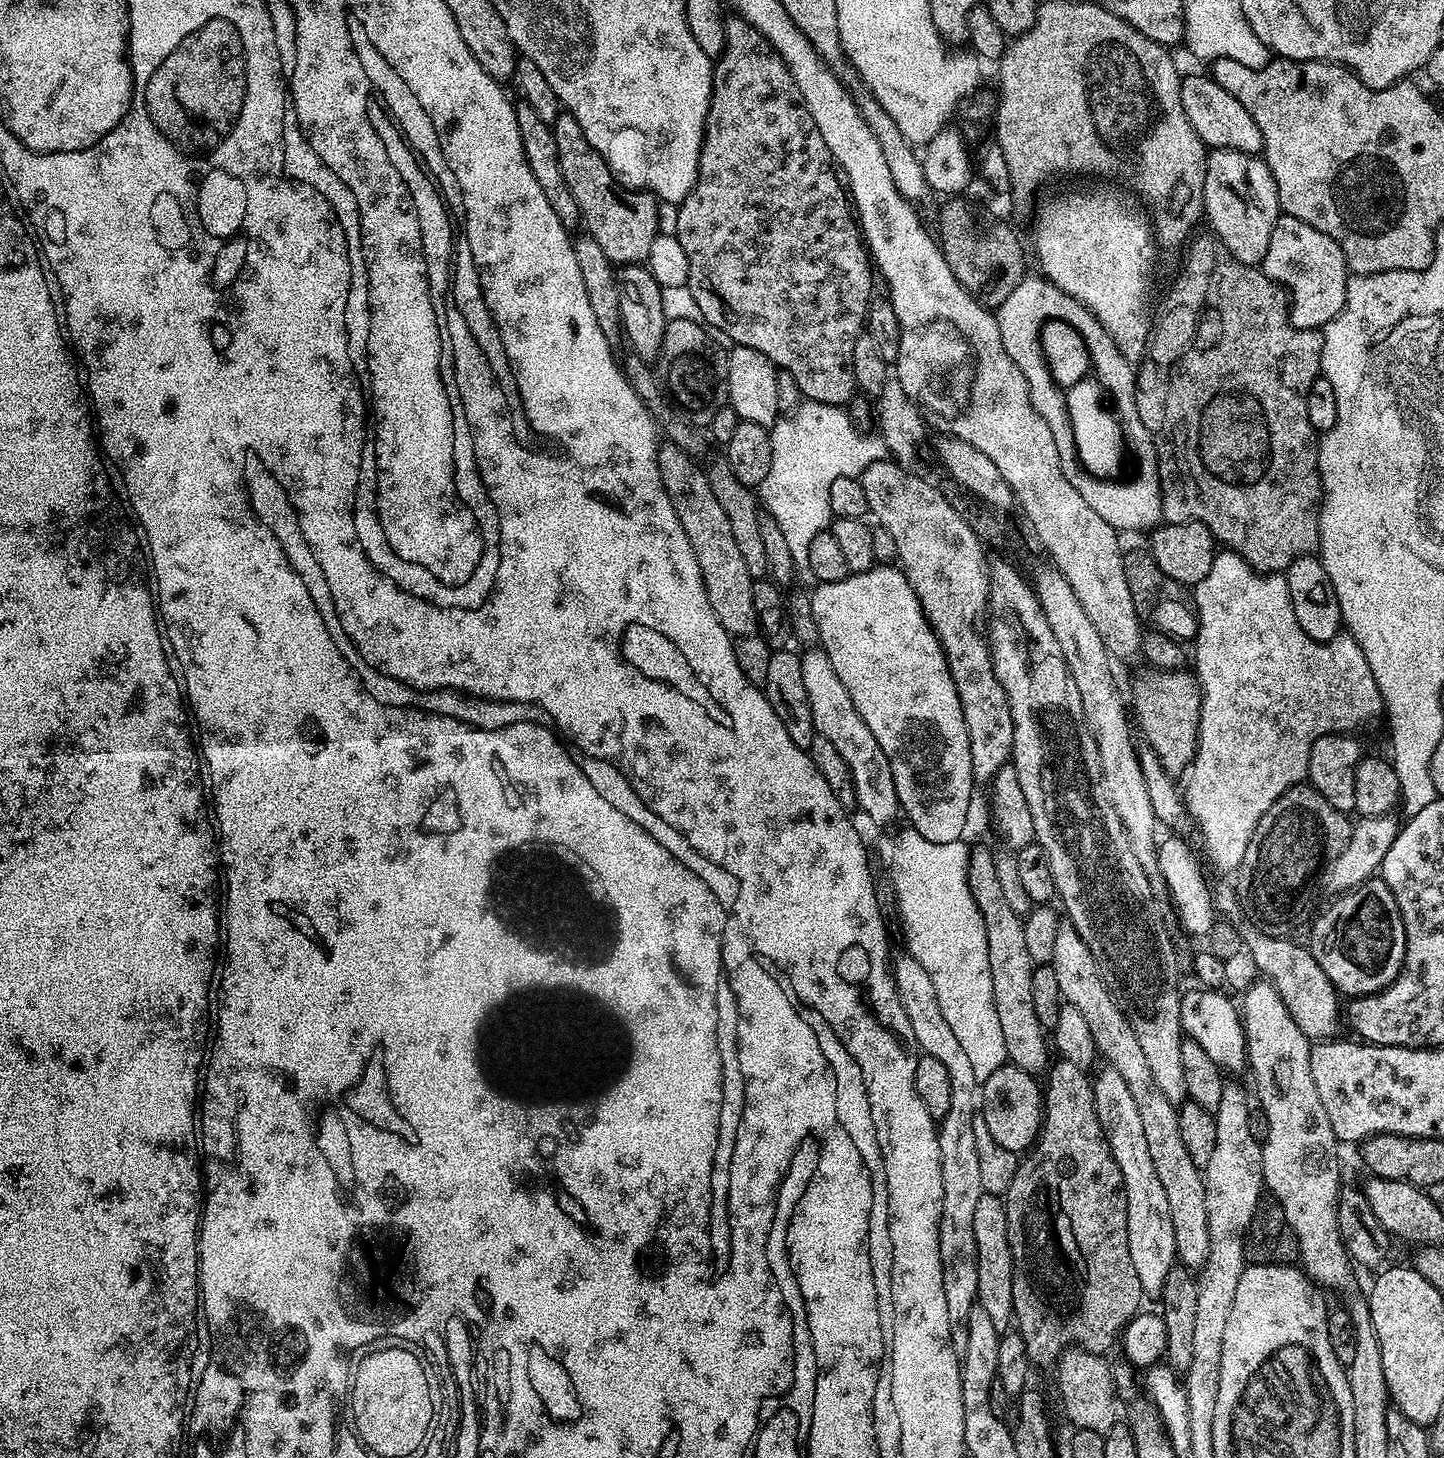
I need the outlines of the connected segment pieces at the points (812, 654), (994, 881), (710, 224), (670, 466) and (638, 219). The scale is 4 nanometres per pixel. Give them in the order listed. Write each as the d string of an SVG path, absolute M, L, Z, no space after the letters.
M813 646L808 653L800 656L800 661L816 735L827 738L838 749L838 754L842 754L846 766L850 766L859 811L864 811L876 824L890 823L895 816L901 815L900 803L894 790L894 774L890 774L890 762L886 762L886 754L882 754L878 738L874 738L874 734L870 734L870 726L862 722L862 714L858 714L854 702L850 702L850 694L846 686L842 686L842 678L838 678L834 666L830 666L830 658L823 648Z
M973 847L969 851L968 885L986 926L986 950L990 958L990 978L994 982L994 1010L998 1010L998 1026L1002 1026L1002 1042L1006 1042L1008 1060L1023 1072L1043 1073L1050 1064L1050 1044L1047 1039L1044 1041L1046 1029L1038 1022L1038 1014L1034 1014L1030 983L1034 965L1030 950L1026 950L1024 921L1010 910L1010 902L1002 895L996 856L990 849Z
M728 18L725 19L724 29L726 30L724 49L712 69L712 101L704 123L704 141L700 147L698 178L688 197L678 205L678 230L675 236L678 242L682 242L682 250L686 250L686 258L690 258L687 286L690 294L694 294L694 299L698 301L698 307L702 309L705 325L713 324L718 326L718 330L726 330L733 345L750 346L750 350L758 350L766 354L766 358L770 358L770 362L776 365L779 371L794 374L794 382L798 382L798 390L804 400L844 406L847 405L847 400L858 392L854 378L854 342L861 332L865 331L868 306L874 299L872 293L874 268L870 263L870 253L862 239L849 193L842 186L838 186L830 150L826 142L822 142L822 134L818 132L814 118L806 110L798 86L788 69L788 63L773 50L767 38L750 22L739 18Z
M669 442L660 444L658 470L662 474L662 486L666 494L670 494L674 514L678 514L682 530L686 530L686 538L690 538L694 558L698 558L712 615L718 618L721 629L729 637L751 636L758 628L752 589L754 577L750 570L746 570L746 562L738 550L738 542L734 542L726 510L722 510L718 498L714 498L714 490L710 490L707 471L703 467L699 468L695 462L697 461L678 445Z
M561 111L560 117L551 125L554 142L558 142L558 162L562 166L562 178L566 178L566 186L570 186L574 202L578 202L583 231L592 236L598 246L602 246L606 258L610 258L613 265L647 261L650 246L654 246L654 238L660 235L660 204L657 197L651 192L625 188L616 179L602 154L598 154L598 150L594 150L594 146L586 142L586 134L582 134L582 126L578 126L571 112Z

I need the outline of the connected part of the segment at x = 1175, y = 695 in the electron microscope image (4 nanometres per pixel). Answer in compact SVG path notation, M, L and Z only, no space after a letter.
M1147 670L1132 684L1132 700L1130 696L1130 712L1138 725L1138 732L1144 735L1143 743L1158 754L1158 762L1173 774L1184 774L1188 765L1196 757L1196 740L1200 737L1200 682L1188 670Z

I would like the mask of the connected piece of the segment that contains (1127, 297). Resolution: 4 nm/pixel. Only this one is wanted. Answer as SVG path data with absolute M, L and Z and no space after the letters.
M1076 188L1073 192L1060 192L1040 204L1041 212L1036 216L1036 225L1032 228L1032 248L1036 251L1036 260L1040 263L1039 271L1044 279L1058 286L1066 294L1070 294L1078 303L1086 305L1098 318L1098 322L1108 331L1114 340L1114 346L1130 361L1136 362L1145 355L1149 341L1150 306L1152 300L1152 267L1156 264L1158 245L1154 239L1154 229L1149 217L1139 207L1134 208L1124 197L1119 196L1112 188Z

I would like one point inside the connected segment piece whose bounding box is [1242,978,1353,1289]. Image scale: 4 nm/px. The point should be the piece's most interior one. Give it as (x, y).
(1301, 1167)

